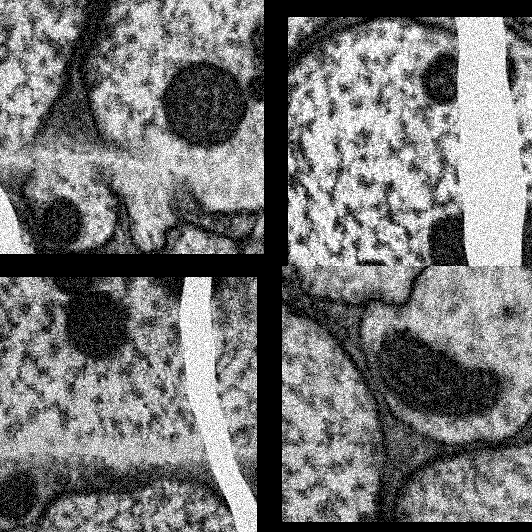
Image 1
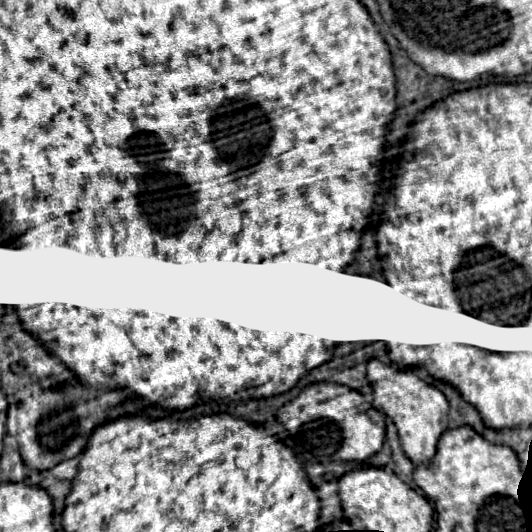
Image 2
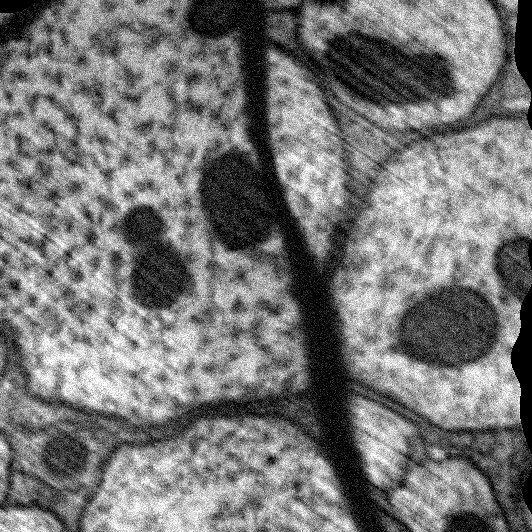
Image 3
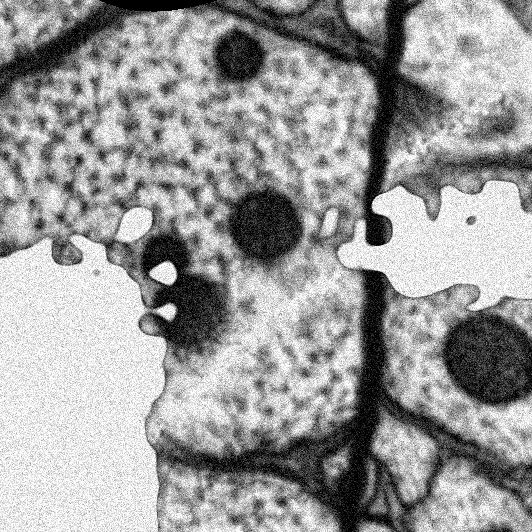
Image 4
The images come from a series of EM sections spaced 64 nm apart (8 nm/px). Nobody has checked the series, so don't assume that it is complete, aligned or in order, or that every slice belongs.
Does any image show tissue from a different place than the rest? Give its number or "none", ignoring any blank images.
none

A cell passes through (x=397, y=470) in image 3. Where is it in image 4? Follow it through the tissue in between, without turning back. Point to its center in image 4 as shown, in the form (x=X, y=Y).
(x=412, y=455)

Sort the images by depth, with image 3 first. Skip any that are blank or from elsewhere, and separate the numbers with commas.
3, 1, 2, 4

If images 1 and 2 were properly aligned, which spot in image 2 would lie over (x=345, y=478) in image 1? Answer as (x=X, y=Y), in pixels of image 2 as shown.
(x=357, y=124)

